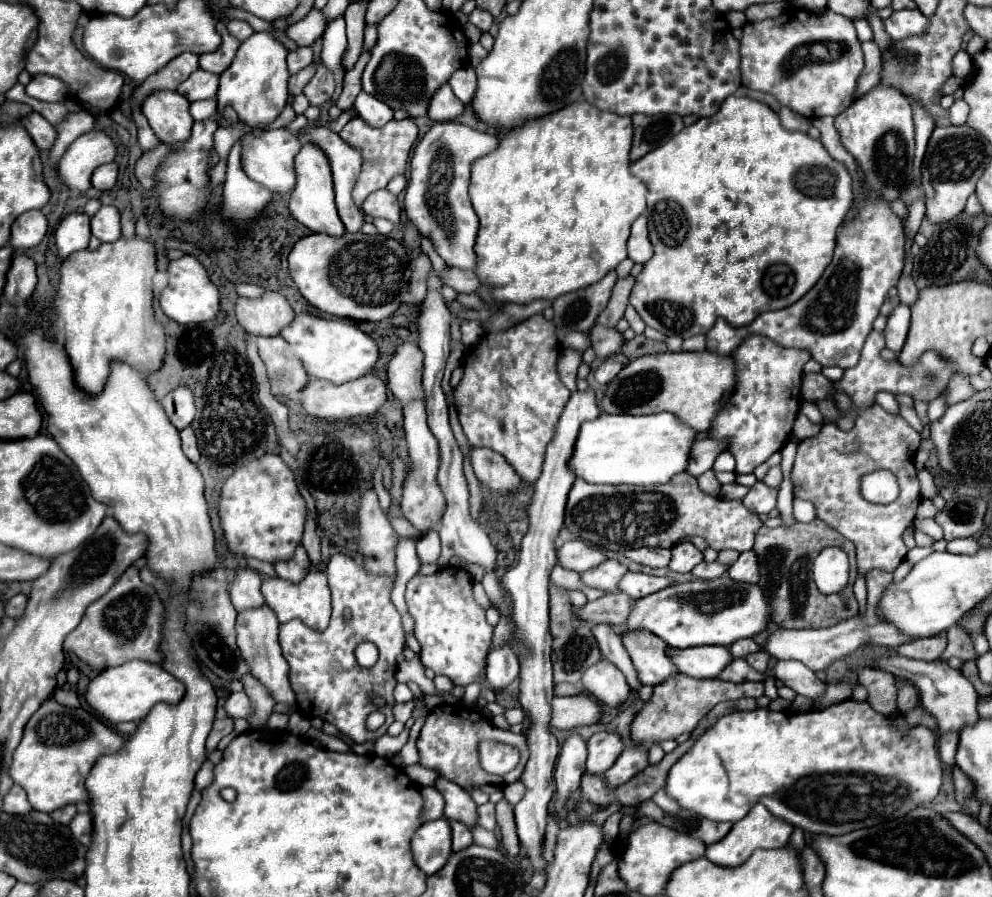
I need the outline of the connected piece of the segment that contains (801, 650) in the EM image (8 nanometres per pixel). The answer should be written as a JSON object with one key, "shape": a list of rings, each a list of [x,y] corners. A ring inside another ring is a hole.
{"shape":[[[870,570],[870,574],[866,574],[866,586],[868,586],[868,604],[866,604],[866,612],[858,614],[856,618],[850,618],[846,622],[838,622],[836,626],[822,628],[817,630],[776,630],[770,634],[768,642],[762,646],[766,652],[770,652],[772,656],[776,656],[778,660],[786,658],[786,660],[800,660],[802,664],[806,664],[810,670],[824,670],[828,668],[834,660],[854,652],[858,646],[864,644],[880,644],[880,646],[900,646],[904,642],[908,642],[910,638],[902,636],[894,626],[878,620],[876,616],[876,606],[880,600],[880,594],[884,592],[884,588],[894,580],[892,572],[886,570]]]}

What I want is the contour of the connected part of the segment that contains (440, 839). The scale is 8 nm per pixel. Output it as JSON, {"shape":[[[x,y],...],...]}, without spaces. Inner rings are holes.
{"shape":[[[446,818],[422,824],[412,838],[414,862],[428,874],[442,870],[442,864],[448,862],[452,854],[452,830]]]}

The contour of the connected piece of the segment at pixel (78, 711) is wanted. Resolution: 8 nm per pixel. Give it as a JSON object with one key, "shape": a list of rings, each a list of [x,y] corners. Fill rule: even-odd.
{"shape":[[[48,698],[24,728],[24,738],[14,752],[10,776],[26,790],[34,810],[54,812],[68,804],[84,806],[90,804],[90,794],[84,786],[86,774],[100,756],[114,754],[122,746],[124,738],[96,714],[84,708],[66,708],[54,698]]]}

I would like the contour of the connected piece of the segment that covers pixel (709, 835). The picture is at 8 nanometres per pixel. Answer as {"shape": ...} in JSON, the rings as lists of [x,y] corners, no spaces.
{"shape":[[[646,800],[640,804],[636,816],[644,816],[644,814],[662,826],[668,826],[672,830],[678,830],[682,834],[690,834],[692,838],[702,840],[706,846],[722,840],[732,828],[730,822],[710,822],[700,814],[690,814],[690,810],[686,808],[680,808],[678,814],[666,814],[652,800]]]}

